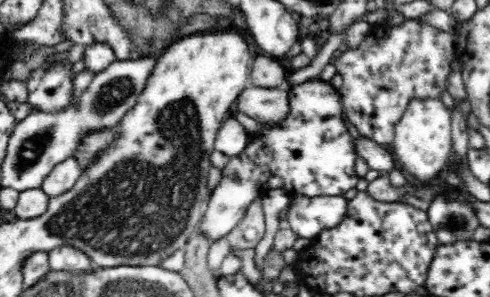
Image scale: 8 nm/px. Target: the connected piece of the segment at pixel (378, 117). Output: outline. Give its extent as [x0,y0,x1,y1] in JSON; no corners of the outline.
[333,18,455,145]

